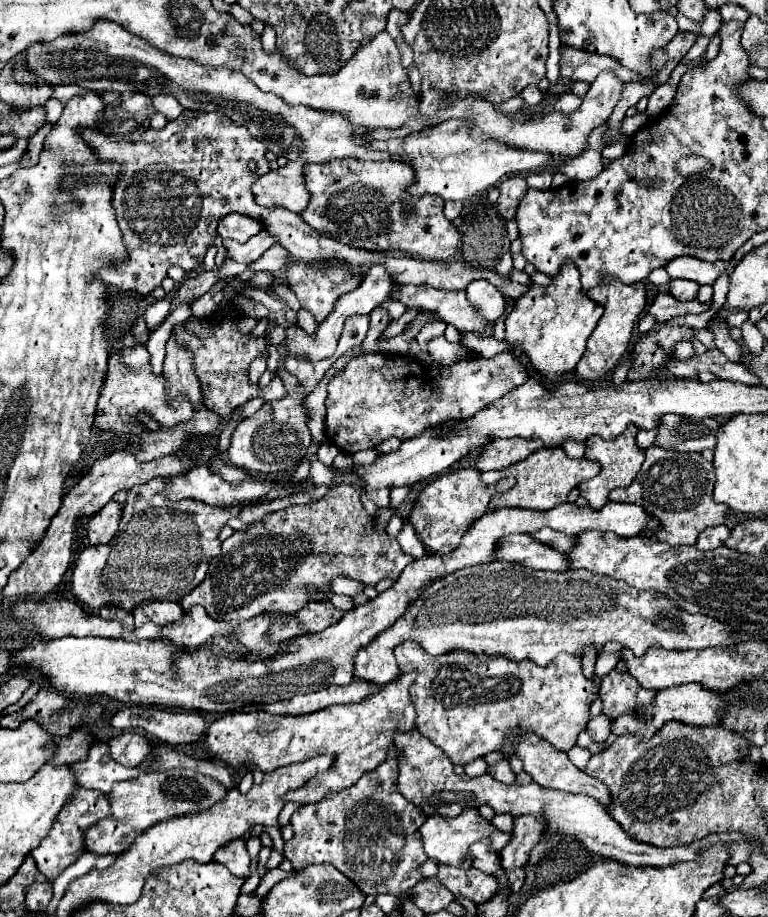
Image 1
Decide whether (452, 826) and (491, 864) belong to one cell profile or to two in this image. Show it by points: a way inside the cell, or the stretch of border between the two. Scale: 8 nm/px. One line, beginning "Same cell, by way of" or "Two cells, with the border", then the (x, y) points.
Two cells, with the border (472, 868), (473, 858), (470, 856), (469, 849), (473, 843), (479, 842), (484, 838), (490, 839), (489, 851), (500, 854)

